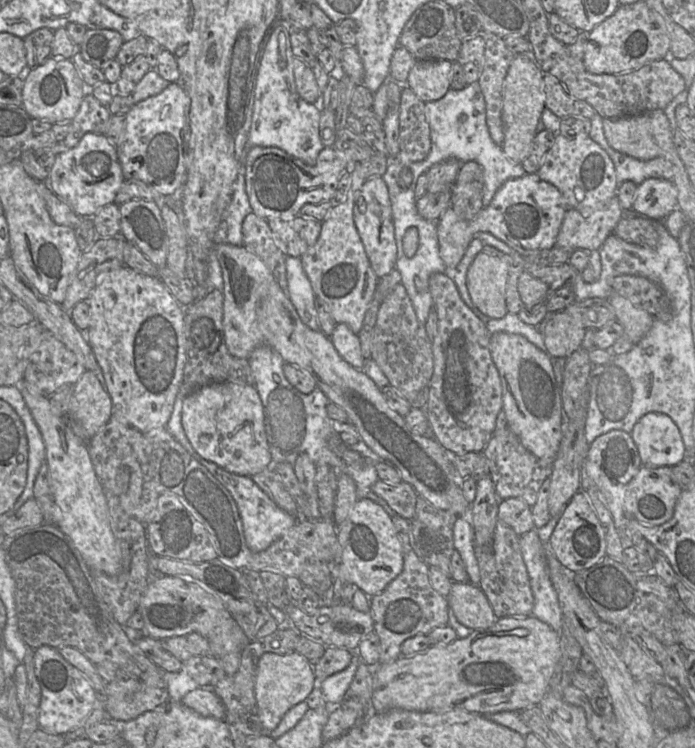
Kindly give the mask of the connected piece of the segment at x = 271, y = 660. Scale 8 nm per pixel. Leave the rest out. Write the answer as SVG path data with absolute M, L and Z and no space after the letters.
M265 653L259 659L255 681L258 718L265 732L274 730L286 712L306 700L315 688L313 664L300 653Z

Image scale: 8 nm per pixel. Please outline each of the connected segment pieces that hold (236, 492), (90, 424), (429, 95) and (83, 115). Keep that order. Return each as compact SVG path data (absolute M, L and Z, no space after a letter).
M195 453L204 465L231 493L238 507L248 547L254 552L267 549L272 543L286 534L296 523L296 518L281 509L251 477L229 472L214 463L206 461Z
M85 371L74 385L67 415L88 434L94 436L112 417L112 400L105 387L92 371Z
M417 60L405 85L423 102L437 101L451 89L451 66L447 60Z
M87 93L71 121L71 130L62 141L63 145L67 148L74 147L88 132L105 135L111 115L107 106Z

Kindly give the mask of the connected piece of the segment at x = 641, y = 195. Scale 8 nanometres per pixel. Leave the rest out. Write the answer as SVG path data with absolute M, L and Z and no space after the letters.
M649 178L635 191L632 209L645 217L664 221L677 207L677 189L672 181Z

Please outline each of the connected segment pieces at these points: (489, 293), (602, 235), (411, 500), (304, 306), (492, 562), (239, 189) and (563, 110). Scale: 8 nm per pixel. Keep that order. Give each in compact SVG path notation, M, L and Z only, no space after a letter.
M480 252L468 268L466 286L475 307L490 319L507 313L506 284L508 265L500 258Z
M617 196L610 199L603 209L593 212L581 212L569 207L565 213L556 246L571 252L599 251L627 211L629 210L621 208Z
M378 479L371 488L399 516L408 520L414 519L418 494L410 484L403 481L390 484Z
M287 256L285 268L287 279L287 288L285 291L301 321L312 330L320 330L314 304L316 295L303 269L301 259Z
M502 522L497 523L492 542L484 546L474 546L479 566L478 586L486 595L495 615L505 616L533 615L533 595L526 564L520 551L520 536Z
M243 166L243 172L238 174L237 179L233 184L231 199L223 215L223 221L227 225L226 243L235 246L243 246L242 223L245 217L250 213L252 213L252 210L245 190L245 176Z
M544 72L543 79L546 94L545 108L560 119L577 116L590 120L596 114L592 106L570 95L563 84L550 73Z

